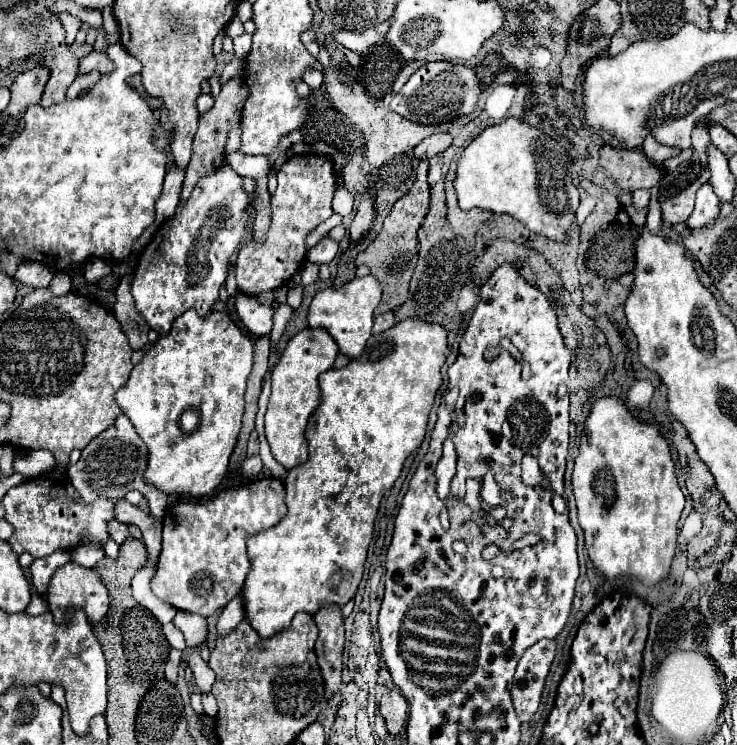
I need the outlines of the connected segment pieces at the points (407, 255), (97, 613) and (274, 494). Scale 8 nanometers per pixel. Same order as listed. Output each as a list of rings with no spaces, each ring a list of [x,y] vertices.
[[[422,158],[416,168],[416,182],[412,184],[410,192],[392,206],[390,214],[384,220],[382,232],[376,236],[376,240],[356,256],[358,266],[368,266],[370,274],[378,278],[382,284],[382,302],[376,308],[376,314],[394,310],[402,306],[408,300],[408,290],[410,290],[410,278],[414,274],[416,262],[418,262],[418,238],[416,232],[422,226],[422,220],[428,214],[428,204],[430,204],[430,184],[428,184],[428,160]]]
[[[74,560],[66,562],[64,566],[60,566],[54,572],[54,576],[48,584],[46,600],[50,604],[50,612],[56,616],[58,622],[64,620],[64,608],[82,608],[92,624],[100,622],[100,618],[104,618],[104,614],[108,610],[108,590],[104,586],[100,574],[92,568],[84,568],[84,566],[76,564]]]
[[[276,478],[252,480],[238,488],[228,488],[218,496],[202,502],[178,502],[168,508],[164,516],[164,532],[162,532],[162,552],[156,566],[156,576],[152,578],[154,594],[172,604],[178,610],[192,612],[198,616],[212,616],[222,610],[236,594],[240,594],[246,576],[250,572],[250,558],[246,552],[246,540],[262,530],[276,526],[286,516],[284,502],[284,484]]]

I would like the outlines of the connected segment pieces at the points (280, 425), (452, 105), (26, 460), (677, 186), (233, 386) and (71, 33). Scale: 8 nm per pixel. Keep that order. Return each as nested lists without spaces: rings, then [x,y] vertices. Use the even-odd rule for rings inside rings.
[[[304,328],[286,344],[278,364],[272,370],[272,394],[266,410],[266,440],[274,458],[284,468],[304,464],[308,458],[306,424],[308,416],[320,402],[318,376],[332,368],[336,354],[336,342],[324,328]]]
[[[430,62],[424,64],[418,72],[410,76],[410,80],[402,86],[398,94],[394,94],[390,108],[400,116],[416,122],[416,124],[442,124],[452,122],[460,116],[468,116],[476,110],[478,96],[482,94],[480,80],[476,72],[464,64],[450,62]]]
[[[44,450],[24,452],[24,454],[16,454],[14,472],[20,472],[26,478],[38,478],[38,476],[50,474],[54,466],[56,466],[56,460],[52,458],[52,454],[48,454]]]
[[[696,126],[696,130],[692,132],[692,148],[694,148],[694,156],[688,162],[682,162],[674,172],[666,174],[660,180],[658,186],[658,202],[662,208],[662,220],[666,224],[680,224],[686,222],[686,218],[692,214],[694,210],[694,198],[696,198],[696,190],[708,182],[710,178],[710,170],[708,170],[708,162],[706,162],[706,148],[708,148],[710,136],[708,136],[708,128],[706,126]]]
[[[194,310],[184,312],[176,318],[172,330],[166,336],[160,336],[160,340],[144,354],[140,364],[134,366],[128,382],[114,394],[114,400],[148,446],[148,468],[144,472],[146,484],[180,500],[200,500],[216,490],[226,474],[228,460],[240,434],[246,378],[252,372],[252,364],[254,346],[226,312],[212,312],[208,318],[200,318]],[[186,412],[196,414],[196,426],[192,432],[182,424]]]
[[[62,12],[58,18],[60,18],[62,26],[64,26],[68,46],[72,46],[74,38],[76,38],[76,32],[78,32],[78,28],[80,28],[80,20],[78,20],[78,18],[74,18],[74,16],[70,16],[70,14],[64,14],[64,12]]]

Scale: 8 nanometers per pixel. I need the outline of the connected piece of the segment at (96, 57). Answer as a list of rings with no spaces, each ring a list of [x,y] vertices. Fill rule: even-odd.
[[[90,52],[88,56],[84,56],[80,60],[80,74],[88,74],[92,70],[98,70],[100,74],[110,74],[114,70],[112,60],[108,58],[108,54],[100,54],[100,52]]]

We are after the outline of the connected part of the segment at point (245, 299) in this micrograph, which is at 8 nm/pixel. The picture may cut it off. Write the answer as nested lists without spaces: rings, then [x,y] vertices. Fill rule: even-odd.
[[[240,296],[236,300],[236,312],[240,316],[240,320],[244,322],[244,326],[256,334],[256,336],[264,336],[270,334],[272,330],[272,316],[274,316],[274,308],[260,304],[254,296]]]

